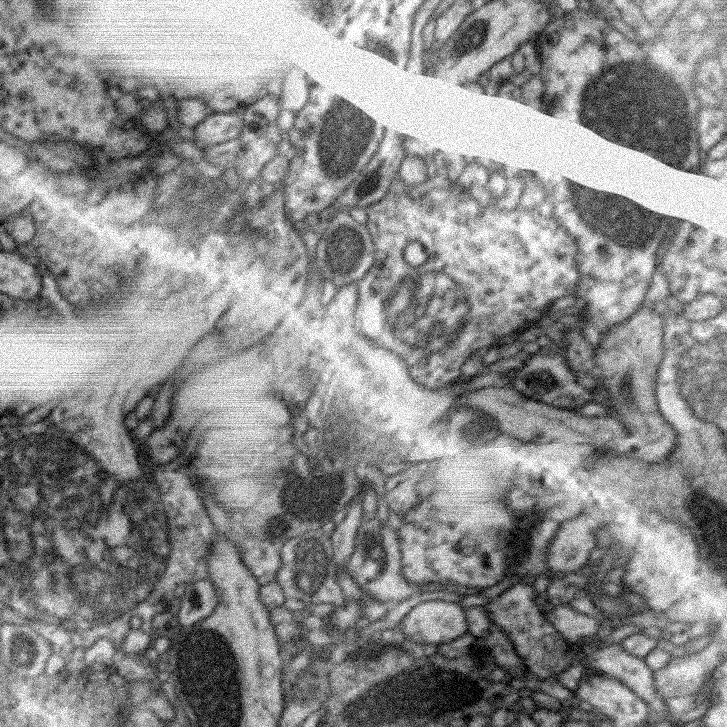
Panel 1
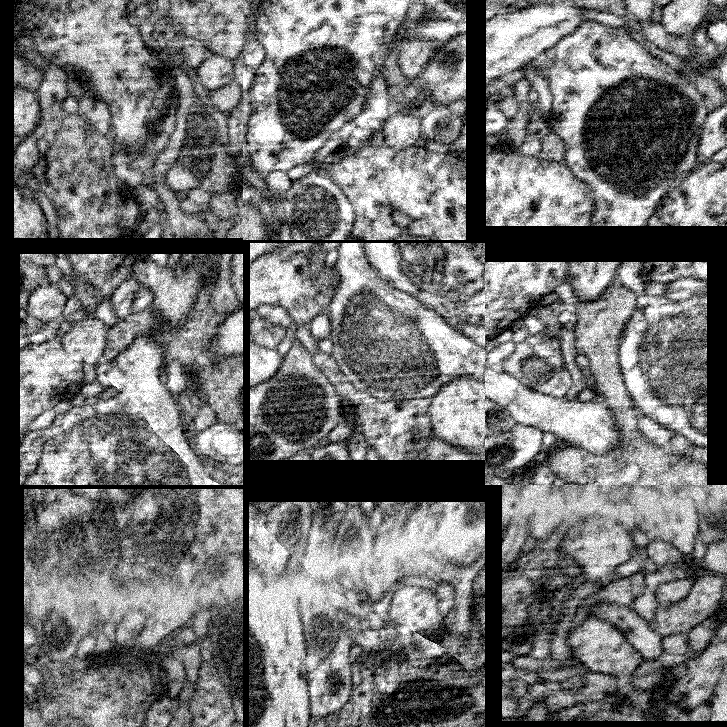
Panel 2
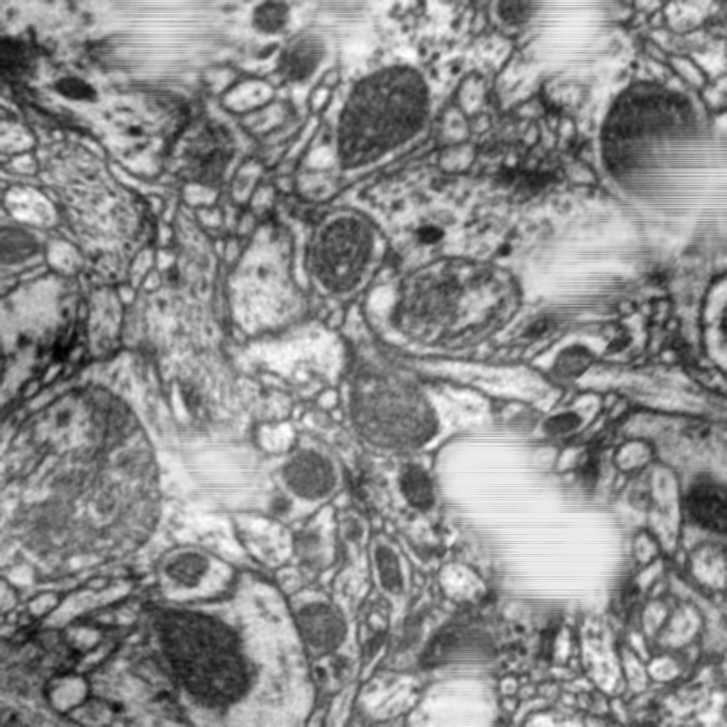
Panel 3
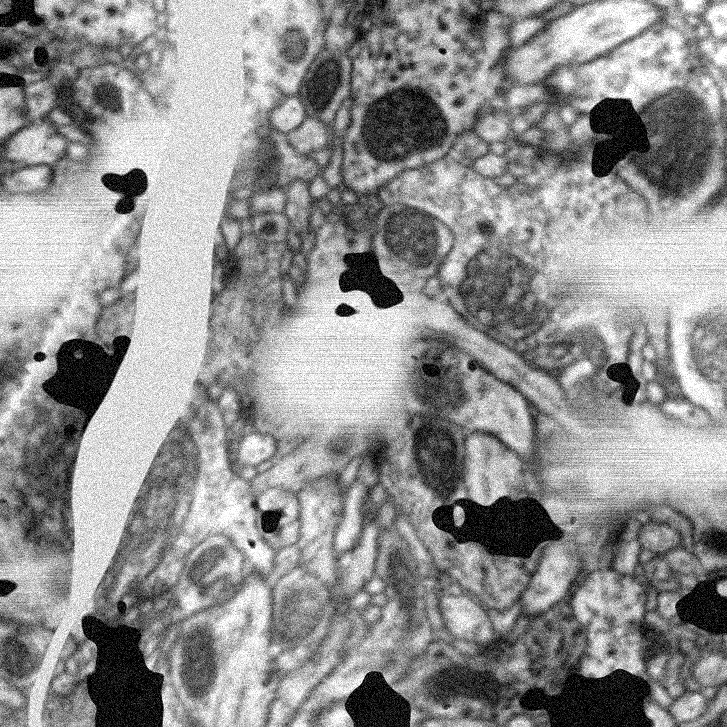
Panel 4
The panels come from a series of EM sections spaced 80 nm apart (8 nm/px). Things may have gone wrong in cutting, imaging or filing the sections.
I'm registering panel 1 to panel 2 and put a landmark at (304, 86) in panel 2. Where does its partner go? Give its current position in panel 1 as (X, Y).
(339, 124)

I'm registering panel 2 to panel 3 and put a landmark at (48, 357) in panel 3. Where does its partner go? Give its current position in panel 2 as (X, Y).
(58, 396)

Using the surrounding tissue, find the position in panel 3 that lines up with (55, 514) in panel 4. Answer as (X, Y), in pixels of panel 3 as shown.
(65, 502)

